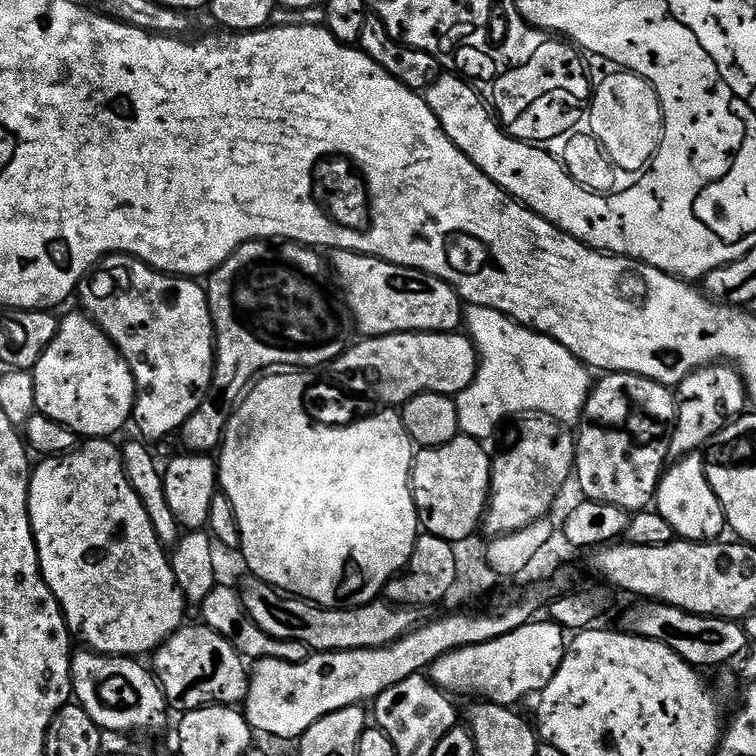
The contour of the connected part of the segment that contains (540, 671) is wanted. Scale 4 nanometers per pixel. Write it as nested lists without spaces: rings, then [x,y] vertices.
[[[533,620],[502,638],[448,651],[431,665],[428,677],[449,695],[476,696],[472,698],[513,707],[522,698],[544,690],[560,669],[567,645],[565,629],[560,625],[549,620]]]

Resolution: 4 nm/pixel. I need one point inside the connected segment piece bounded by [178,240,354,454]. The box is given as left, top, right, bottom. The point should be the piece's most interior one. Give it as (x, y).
(272, 303)

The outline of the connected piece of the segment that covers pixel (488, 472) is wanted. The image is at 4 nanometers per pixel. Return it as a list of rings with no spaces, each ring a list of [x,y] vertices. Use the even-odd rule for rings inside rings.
[[[459,435],[437,448],[420,448],[412,461],[412,497],[416,503],[416,513],[420,527],[427,535],[437,536],[443,540],[459,542],[472,536],[481,527],[484,512],[488,508],[488,494],[492,491],[493,457],[483,443],[470,436]]]

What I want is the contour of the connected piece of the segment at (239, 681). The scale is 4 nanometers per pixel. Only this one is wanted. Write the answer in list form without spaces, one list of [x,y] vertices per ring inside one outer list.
[[[181,626],[151,657],[151,671],[164,691],[169,709],[177,708],[177,713],[183,714],[208,705],[243,705],[250,675],[245,657],[222,634],[206,626],[188,627]]]

